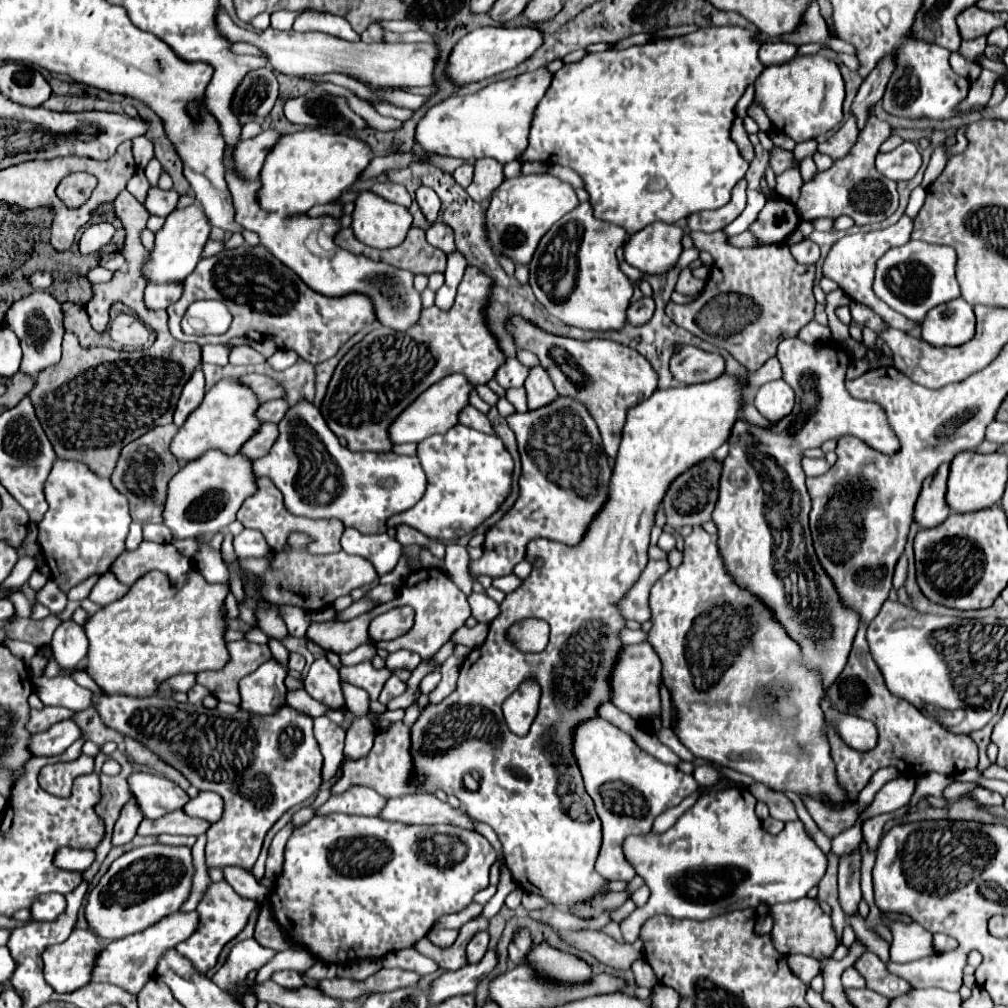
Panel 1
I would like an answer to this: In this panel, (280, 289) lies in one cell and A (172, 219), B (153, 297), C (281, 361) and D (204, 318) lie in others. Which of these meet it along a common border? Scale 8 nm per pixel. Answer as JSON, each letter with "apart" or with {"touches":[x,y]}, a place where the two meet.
{"A":{"touches":[192,271]},"B":{"touches":[178,299]},"C":{"touches":[292,350]},"D":{"touches":[206,335]}}

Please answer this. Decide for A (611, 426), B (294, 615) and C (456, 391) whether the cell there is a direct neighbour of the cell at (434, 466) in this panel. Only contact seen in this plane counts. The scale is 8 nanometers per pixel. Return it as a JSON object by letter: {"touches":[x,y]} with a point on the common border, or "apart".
{"A":"apart","B":"apart","C":{"touches":[438,433]}}

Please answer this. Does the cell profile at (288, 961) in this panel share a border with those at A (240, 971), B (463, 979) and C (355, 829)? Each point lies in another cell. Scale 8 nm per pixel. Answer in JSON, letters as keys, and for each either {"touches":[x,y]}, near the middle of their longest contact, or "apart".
{"A":{"touches":[268,961]},"B":"apart","C":{"touches":[310,952]}}

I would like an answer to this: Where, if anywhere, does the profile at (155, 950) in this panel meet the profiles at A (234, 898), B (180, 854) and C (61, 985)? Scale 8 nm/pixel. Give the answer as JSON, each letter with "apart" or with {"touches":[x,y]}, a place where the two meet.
{"A":{"touches":[191,932]},"B":{"touches":[146,927]},"C":{"touches":[93,962]}}

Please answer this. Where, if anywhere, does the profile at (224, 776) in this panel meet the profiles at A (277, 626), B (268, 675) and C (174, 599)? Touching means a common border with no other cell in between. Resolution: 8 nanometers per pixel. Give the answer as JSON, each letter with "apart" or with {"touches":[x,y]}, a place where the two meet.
{"A":"apart","B":{"touches":[261,714]},"C":{"touches":[130,697]}}

